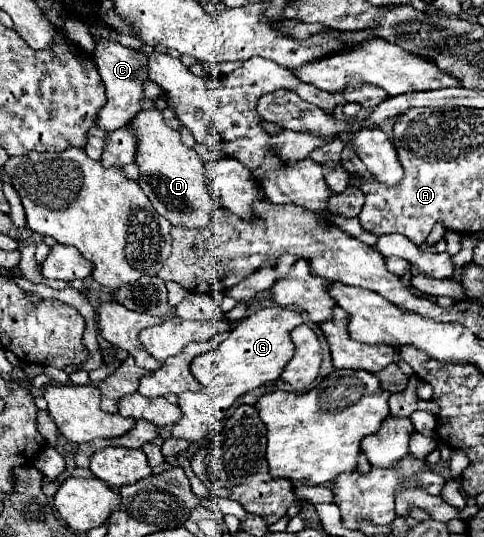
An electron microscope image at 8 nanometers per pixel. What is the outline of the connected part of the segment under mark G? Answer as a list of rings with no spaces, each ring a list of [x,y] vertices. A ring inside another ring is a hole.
[[[280,306],[262,308],[256,314],[238,322],[230,336],[218,344],[206,356],[196,356],[190,364],[192,376],[204,386],[200,392],[178,394],[178,408],[182,410],[180,422],[174,426],[172,436],[188,442],[198,442],[208,436],[213,428],[220,428],[226,418],[226,410],[246,392],[274,382],[280,378],[286,364],[292,360],[294,344],[290,332],[302,324],[302,316],[294,310]]]

